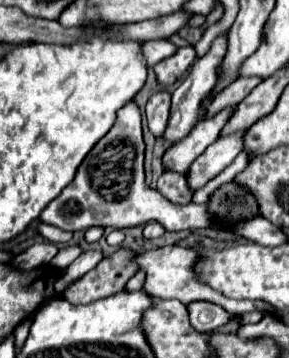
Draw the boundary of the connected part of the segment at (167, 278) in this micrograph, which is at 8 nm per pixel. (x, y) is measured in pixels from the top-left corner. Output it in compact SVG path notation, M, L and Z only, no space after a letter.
M163 246L163 248L155 248L149 252L137 254L135 264L139 266L139 270L145 272L145 282L143 282L141 290L147 292L151 298L177 298L183 304L191 304L195 300L223 304L223 308L227 308L229 312L235 312L235 314L251 312L251 310L273 314L271 308L267 308L267 304L259 304L257 300L227 300L221 292L215 292L213 288L203 288L203 284L199 284L199 280L193 274L195 260L197 260L195 252L191 252L189 248L181 248L181 246Z

